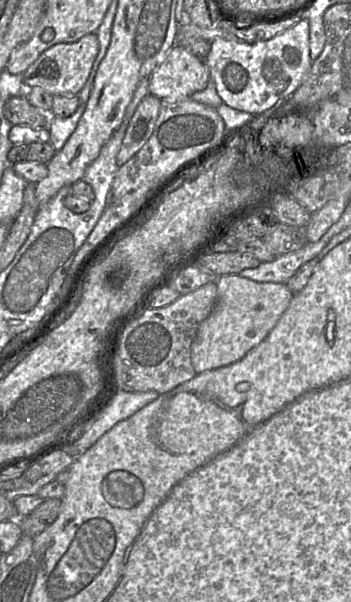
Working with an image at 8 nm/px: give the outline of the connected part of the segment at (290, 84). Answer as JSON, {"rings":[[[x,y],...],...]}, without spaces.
{"rings":[[[302,19],[267,41],[248,44],[216,38],[204,62],[219,97],[228,106],[252,115],[269,110],[272,113],[286,102],[309,73],[312,65],[309,37],[309,21]]]}

